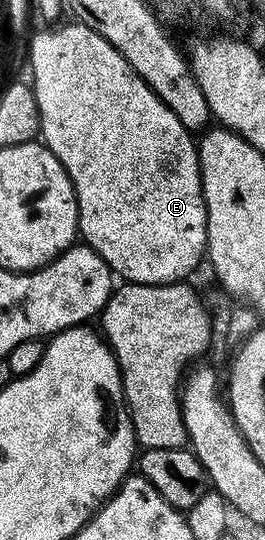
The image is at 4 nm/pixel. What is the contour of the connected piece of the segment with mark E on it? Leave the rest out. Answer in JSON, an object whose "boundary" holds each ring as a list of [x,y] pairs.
{"boundary":[[[72,23],[46,27],[46,32],[34,36],[32,33],[27,44],[27,63],[33,67],[31,87],[40,116],[39,136],[59,158],[73,184],[80,239],[94,248],[122,281],[130,284],[184,281],[207,252],[207,210],[194,137],[107,38],[86,24]]]}

